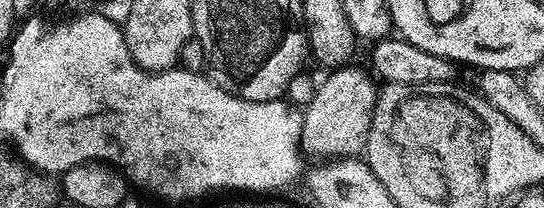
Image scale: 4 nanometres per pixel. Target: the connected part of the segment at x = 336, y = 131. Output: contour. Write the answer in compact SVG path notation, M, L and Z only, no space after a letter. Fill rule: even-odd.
M343 66L333 69L327 75L330 77L315 90L310 105L305 105L300 141L301 151L305 155L307 152L310 156L319 156L319 161L330 162L335 158L357 157L365 149L374 113L376 84L365 71L362 73L354 67Z

